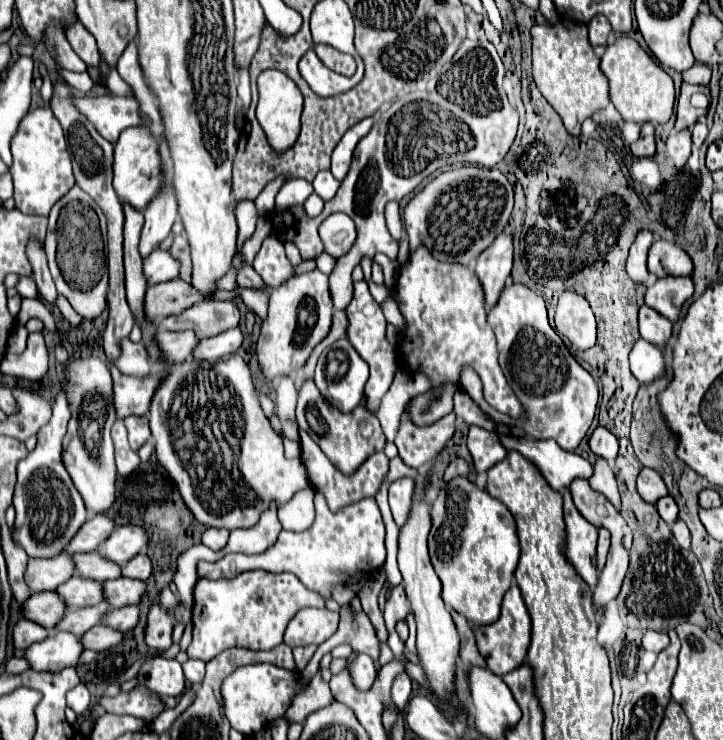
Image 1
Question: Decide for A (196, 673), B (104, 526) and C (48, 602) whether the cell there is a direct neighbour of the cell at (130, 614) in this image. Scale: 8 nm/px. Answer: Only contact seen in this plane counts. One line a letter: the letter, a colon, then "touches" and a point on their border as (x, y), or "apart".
A: apart
B: apart
C: apart

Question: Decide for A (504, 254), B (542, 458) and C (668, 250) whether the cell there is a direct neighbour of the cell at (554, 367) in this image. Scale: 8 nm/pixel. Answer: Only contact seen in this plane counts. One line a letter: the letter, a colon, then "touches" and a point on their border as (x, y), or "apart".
A: touches (499, 295)
B: touches (553, 440)
C: apart

